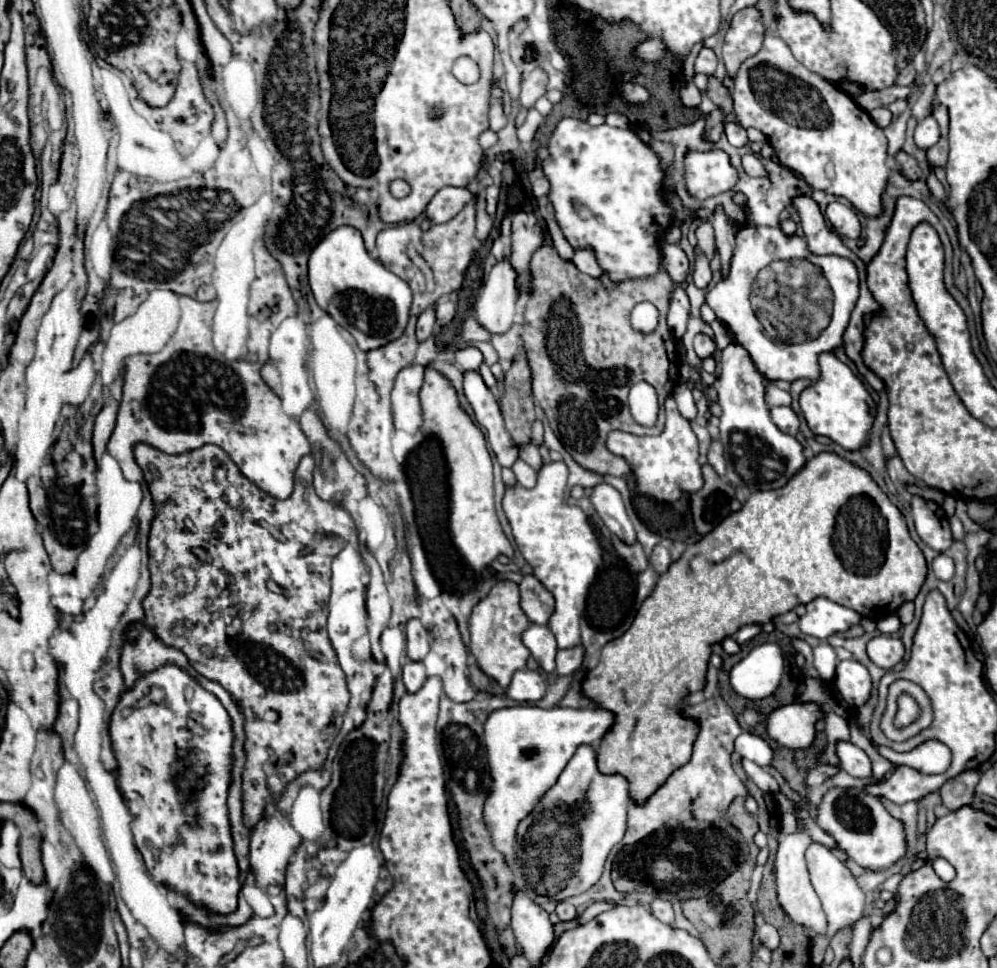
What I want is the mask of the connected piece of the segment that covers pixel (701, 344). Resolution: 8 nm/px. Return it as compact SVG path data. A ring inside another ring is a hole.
M696 335L694 337L694 351L698 353L700 359L704 359L716 351L716 345L708 335Z

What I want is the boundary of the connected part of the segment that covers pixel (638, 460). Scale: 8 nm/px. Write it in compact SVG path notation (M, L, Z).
M669 395L664 401L666 422L664 431L658 437L638 437L626 431L610 431L606 447L628 461L636 475L636 485L642 495L648 495L658 501L674 503L680 499L682 492L694 493L704 483L702 469L698 463L698 439L690 427L690 421L682 421L682 415L676 407L674 397Z

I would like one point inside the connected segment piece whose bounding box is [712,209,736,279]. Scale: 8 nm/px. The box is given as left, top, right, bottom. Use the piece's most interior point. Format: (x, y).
(725, 237)

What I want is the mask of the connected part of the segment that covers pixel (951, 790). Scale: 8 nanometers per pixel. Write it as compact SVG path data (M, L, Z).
M964 771L960 775L956 775L954 779L948 779L942 787L940 787L940 799L942 805L946 805L948 809L958 809L962 805L972 803L974 797L974 787L980 779L978 771Z

